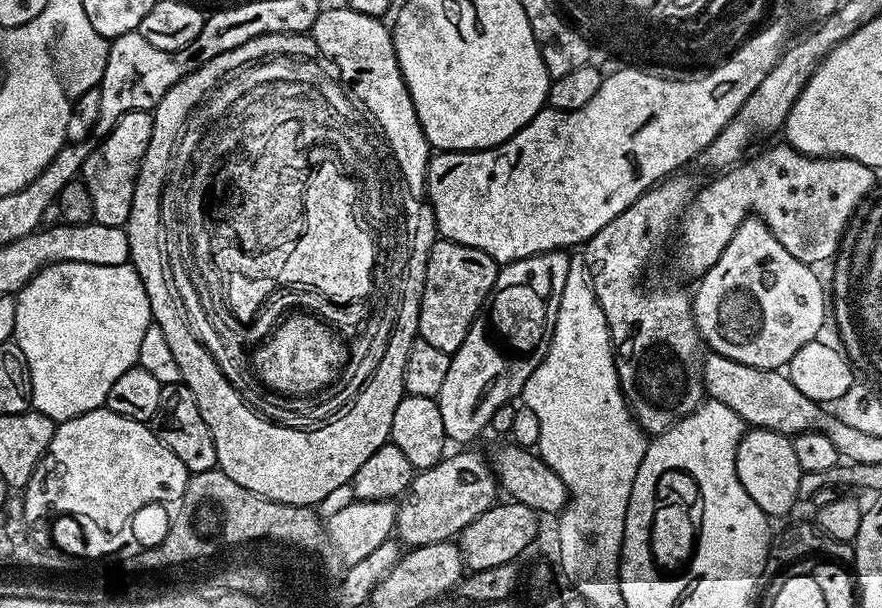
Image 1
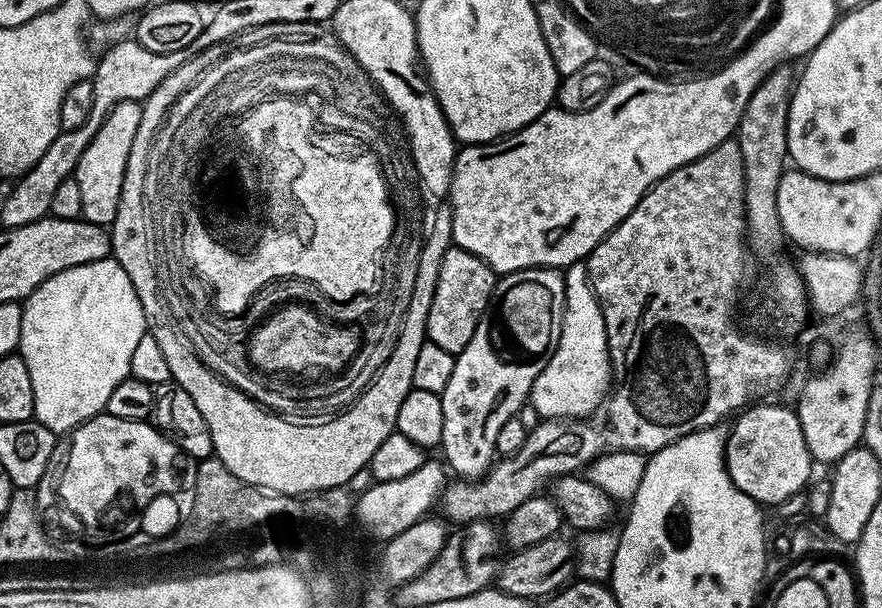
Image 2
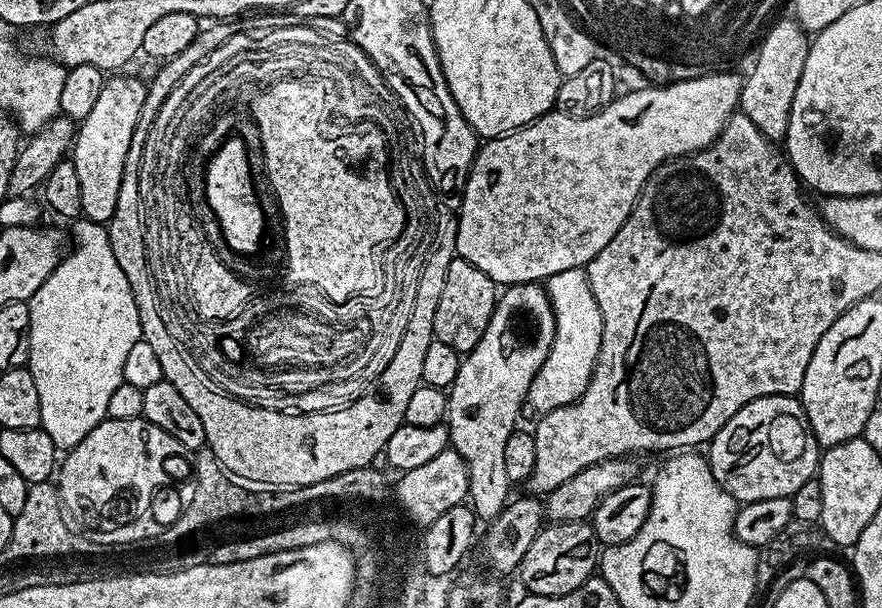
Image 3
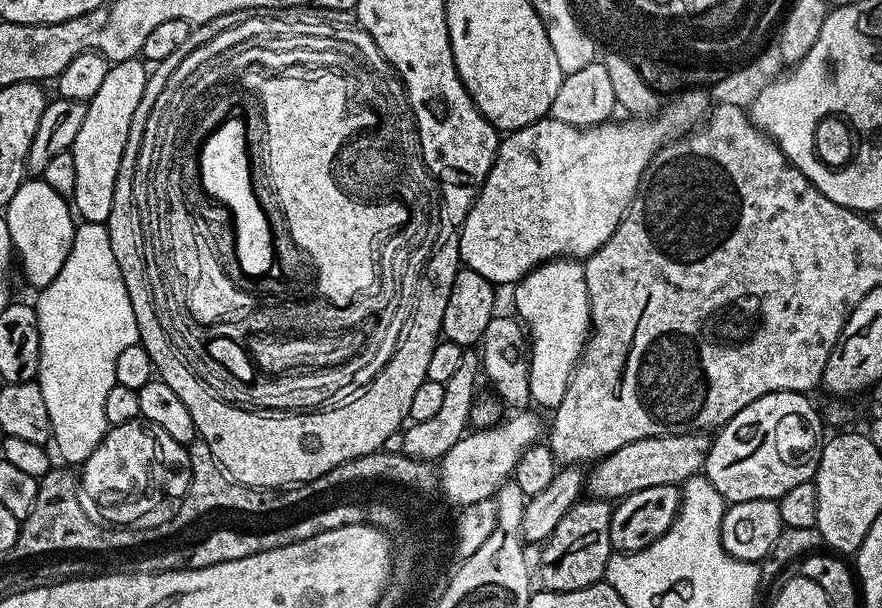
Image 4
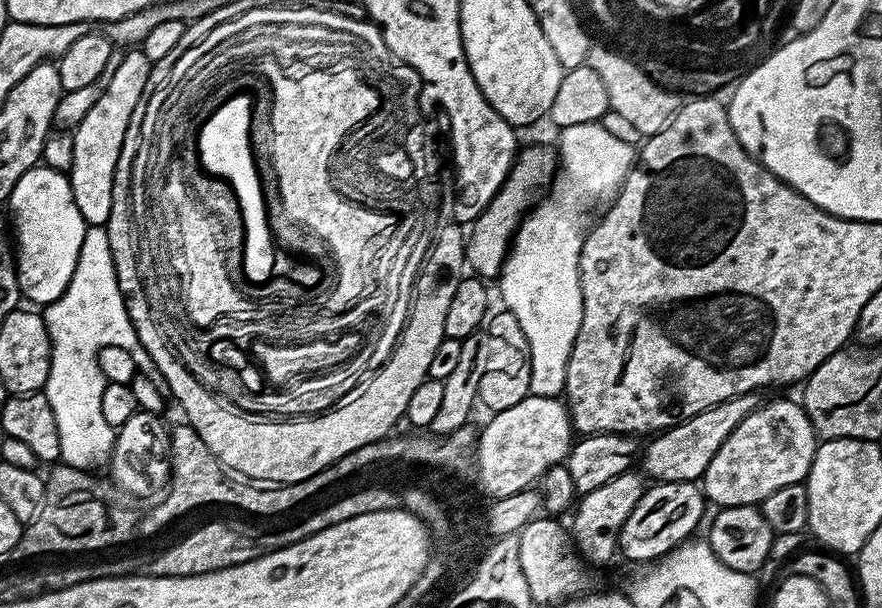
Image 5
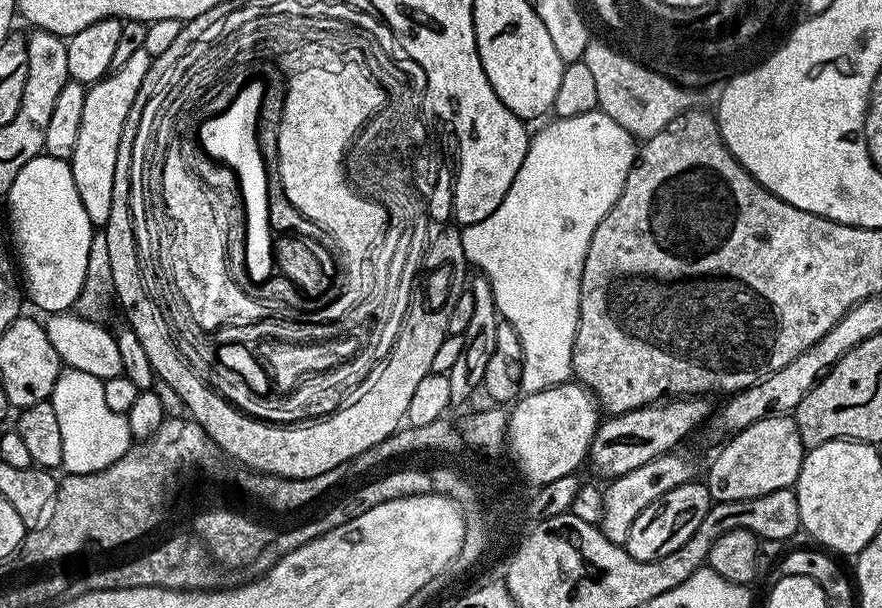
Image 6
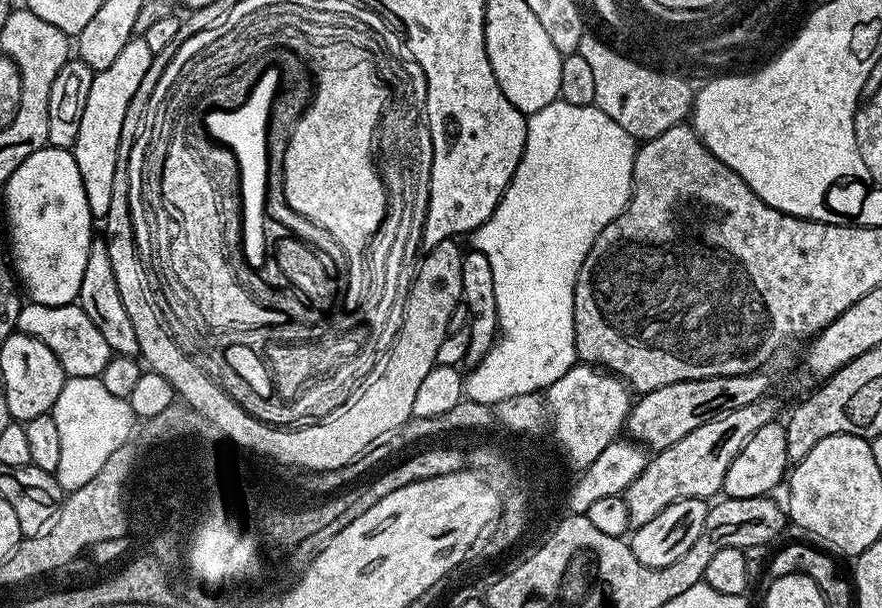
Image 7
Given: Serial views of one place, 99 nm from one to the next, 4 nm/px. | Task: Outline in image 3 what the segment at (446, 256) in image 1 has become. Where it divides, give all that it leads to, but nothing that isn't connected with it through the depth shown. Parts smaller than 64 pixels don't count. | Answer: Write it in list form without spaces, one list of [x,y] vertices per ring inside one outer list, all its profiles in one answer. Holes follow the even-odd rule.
[[[453,257],[450,269],[447,270],[445,289],[442,290],[441,301],[434,314],[436,340],[453,347],[461,356],[472,352],[489,324],[497,295],[498,286],[488,275],[465,259]]]

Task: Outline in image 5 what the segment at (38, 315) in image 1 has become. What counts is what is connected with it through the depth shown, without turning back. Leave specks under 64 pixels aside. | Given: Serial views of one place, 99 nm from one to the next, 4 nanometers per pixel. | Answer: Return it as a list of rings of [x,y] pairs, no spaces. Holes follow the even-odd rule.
[[[104,226],[85,227],[82,238],[82,250],[78,250],[78,266],[74,266],[74,278],[62,294],[62,298],[47,305],[42,312],[44,325],[52,343],[50,374],[43,386],[44,397],[54,410],[54,422],[58,422],[58,442],[60,443],[60,460],[72,468],[97,470],[112,459],[112,447],[116,441],[117,429],[106,422],[102,415],[102,390],[106,383],[102,370],[98,366],[98,354],[106,346],[122,346],[122,350],[136,354],[141,351],[140,339],[130,322],[122,290],[114,270],[114,258],[110,254],[110,238]]]

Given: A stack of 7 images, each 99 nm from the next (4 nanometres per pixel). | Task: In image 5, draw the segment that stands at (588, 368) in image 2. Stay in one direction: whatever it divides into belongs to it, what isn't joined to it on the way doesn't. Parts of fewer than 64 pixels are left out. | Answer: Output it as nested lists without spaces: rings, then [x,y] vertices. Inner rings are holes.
[[[597,122],[559,129],[558,171],[550,185],[552,196],[545,195],[521,220],[510,245],[508,259],[498,277],[500,296],[504,299],[503,307],[518,318],[529,343],[532,363],[529,386],[531,395],[534,396],[559,397],[563,393],[570,350],[574,346],[574,338],[578,338],[578,326],[582,326],[580,255],[586,229],[590,224],[588,215],[599,206],[600,200],[608,202],[615,197],[628,176],[628,169],[638,159],[637,149],[632,149],[622,137],[615,136],[606,125],[607,123]]]

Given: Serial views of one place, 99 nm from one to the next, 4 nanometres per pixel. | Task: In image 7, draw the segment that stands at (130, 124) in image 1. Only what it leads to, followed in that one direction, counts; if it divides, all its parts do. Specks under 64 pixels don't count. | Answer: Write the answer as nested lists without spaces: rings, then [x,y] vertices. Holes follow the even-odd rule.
[[[133,36],[122,46],[118,58],[106,66],[106,70],[95,73],[90,86],[90,95],[86,97],[86,110],[82,110],[82,126],[78,126],[76,144],[70,149],[78,162],[78,174],[82,174],[82,190],[86,190],[86,202],[90,206],[93,218],[102,218],[110,210],[110,197],[114,191],[114,165],[118,162],[118,138],[122,135],[122,122],[126,118],[126,106],[130,106],[130,98],[134,98],[134,90],[142,83],[146,70],[150,70],[153,54],[144,41],[143,36]]]

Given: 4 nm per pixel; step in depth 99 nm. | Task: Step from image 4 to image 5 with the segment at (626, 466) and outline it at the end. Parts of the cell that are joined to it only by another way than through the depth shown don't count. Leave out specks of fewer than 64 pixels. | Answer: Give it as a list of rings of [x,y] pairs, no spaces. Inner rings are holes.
[[[759,391],[747,392],[741,396],[730,398],[726,402],[718,402],[718,406],[710,406],[702,414],[694,414],[694,418],[675,424],[672,428],[665,428],[663,432],[653,435],[648,445],[642,448],[642,472],[645,477],[653,481],[669,484],[670,482],[696,482],[703,477],[704,471],[714,462],[714,454],[730,438],[730,434],[751,412],[761,407],[762,399]]]

